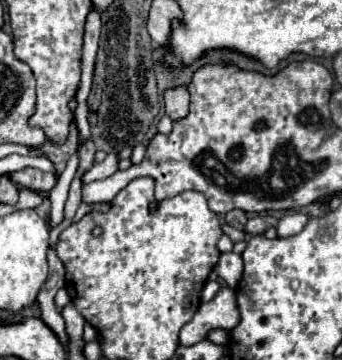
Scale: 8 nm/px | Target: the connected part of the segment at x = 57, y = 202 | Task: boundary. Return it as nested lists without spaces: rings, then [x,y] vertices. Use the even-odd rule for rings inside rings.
[[[79,148],[77,152],[67,160],[67,166],[65,170],[61,172],[55,188],[49,192],[49,202],[51,202],[51,216],[49,216],[49,226],[55,228],[57,224],[63,222],[63,206],[65,206],[65,200],[67,200],[67,192],[69,192],[69,186],[71,186],[71,180],[75,176],[79,168]]]

